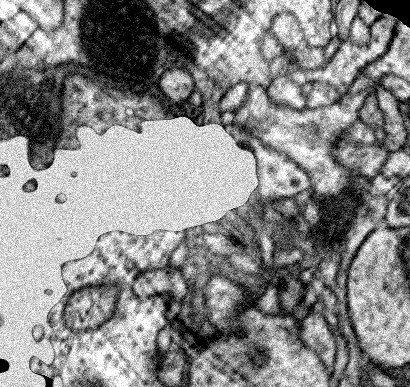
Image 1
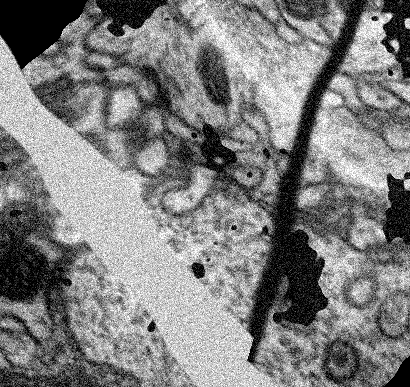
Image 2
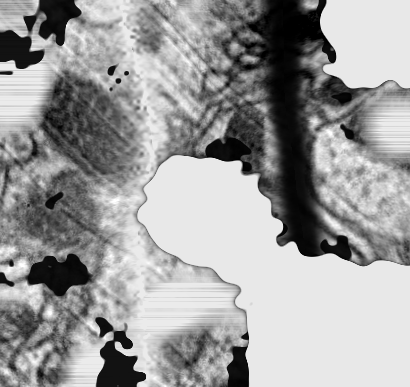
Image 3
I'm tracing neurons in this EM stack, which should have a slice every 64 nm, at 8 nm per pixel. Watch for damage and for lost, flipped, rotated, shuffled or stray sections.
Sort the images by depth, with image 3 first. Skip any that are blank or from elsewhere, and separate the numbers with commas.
3, 1, 2

